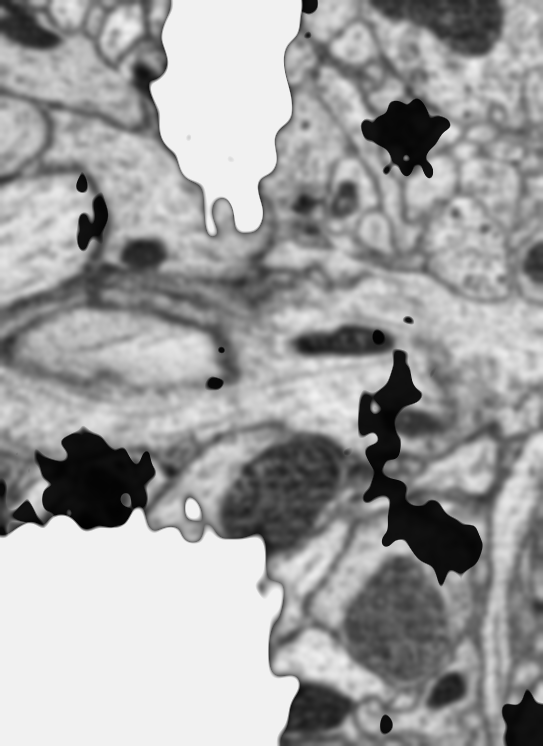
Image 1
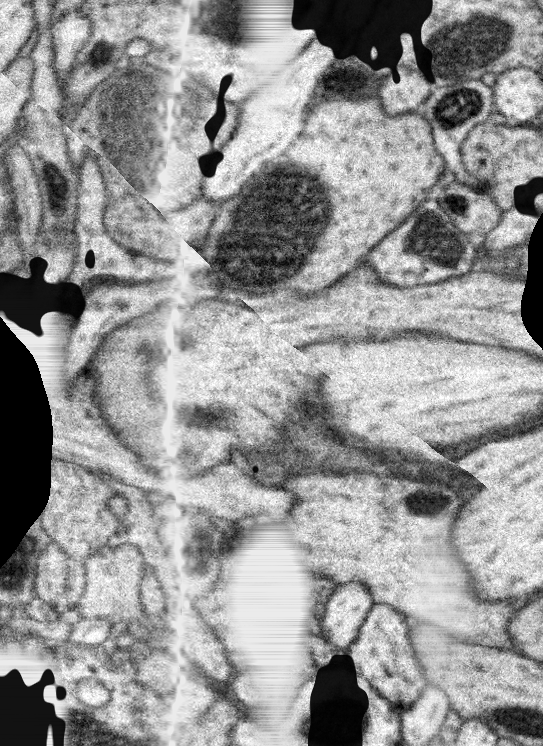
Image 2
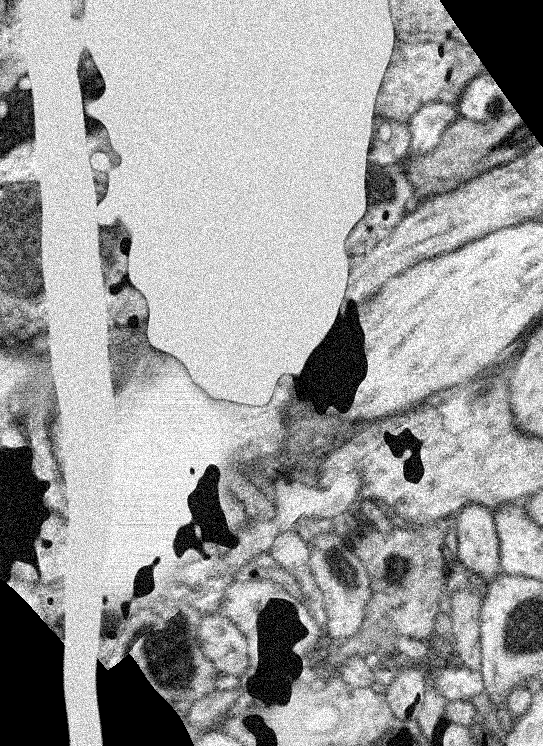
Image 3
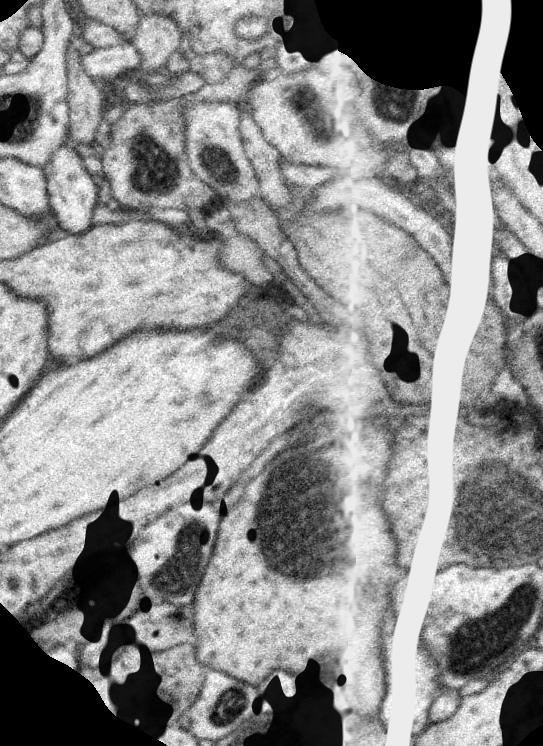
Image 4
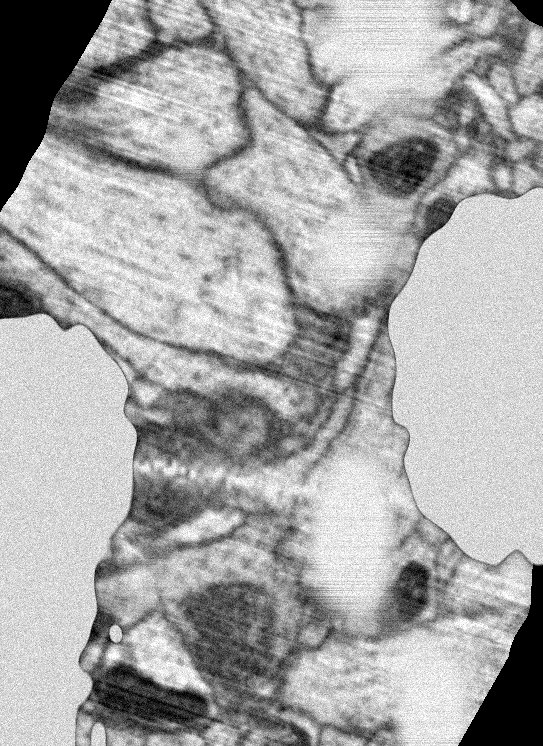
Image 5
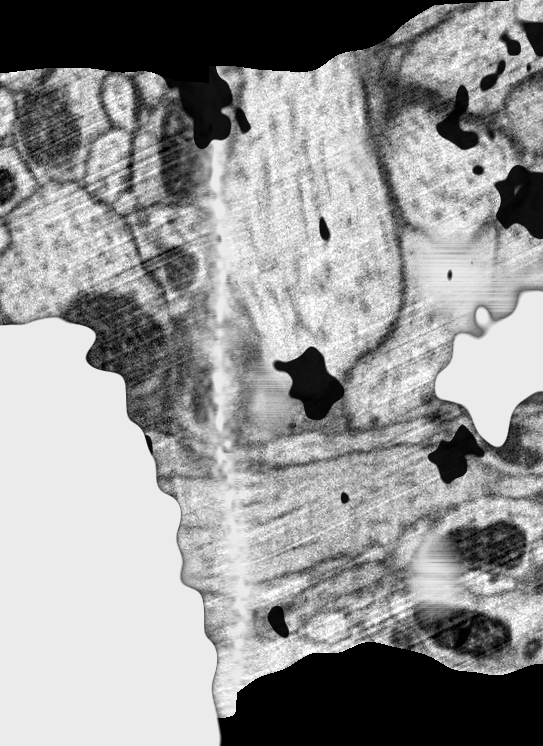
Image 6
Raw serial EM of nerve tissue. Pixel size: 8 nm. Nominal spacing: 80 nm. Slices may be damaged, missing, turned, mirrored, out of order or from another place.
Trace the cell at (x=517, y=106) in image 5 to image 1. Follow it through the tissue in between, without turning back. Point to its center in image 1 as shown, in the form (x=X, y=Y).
(x=352, y=46)

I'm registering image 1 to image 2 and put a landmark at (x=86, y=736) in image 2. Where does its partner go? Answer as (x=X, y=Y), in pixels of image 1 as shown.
(x=458, y=23)

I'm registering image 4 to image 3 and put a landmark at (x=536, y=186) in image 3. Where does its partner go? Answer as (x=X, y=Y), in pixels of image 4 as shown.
(x=0, y=576)

